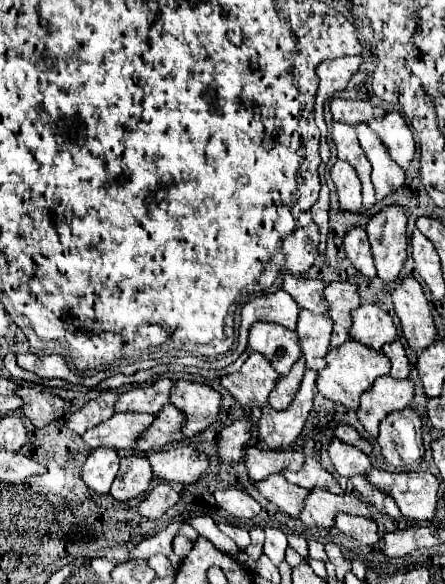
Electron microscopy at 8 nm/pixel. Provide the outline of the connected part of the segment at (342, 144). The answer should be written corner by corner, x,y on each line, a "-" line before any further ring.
334,120
334,122
332,122
332,140
334,140
334,144
336,144
338,158
350,162
350,164
356,168
358,178
360,178
360,182
362,182
364,210
370,210
372,204
376,202
374,186
372,186
372,180
370,180
372,166
370,166
364,150
358,146
358,138
356,138
354,126
350,126
348,122

